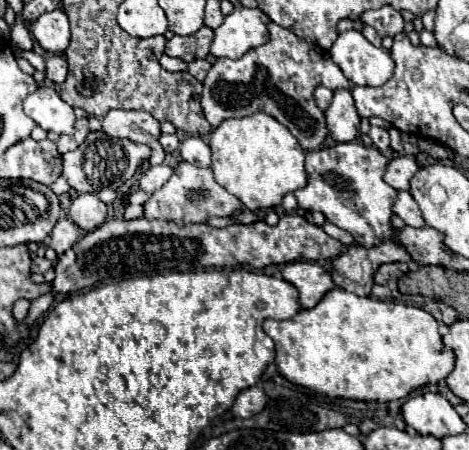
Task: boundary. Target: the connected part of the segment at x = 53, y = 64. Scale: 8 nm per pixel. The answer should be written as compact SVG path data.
M64 55L46 57L46 71L44 71L46 79L50 79L54 83L64 83L66 73L68 73L68 63L66 63Z

